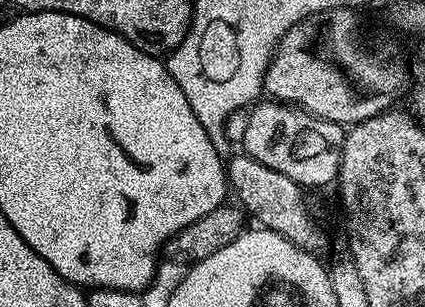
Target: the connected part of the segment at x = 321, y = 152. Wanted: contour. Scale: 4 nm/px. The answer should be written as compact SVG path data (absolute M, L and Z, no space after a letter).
M272 99L254 104L249 115L247 133L241 145L251 159L259 159L263 167L287 175L287 179L302 187L332 186L336 182L346 135L342 126L322 117L313 117L306 109Z

